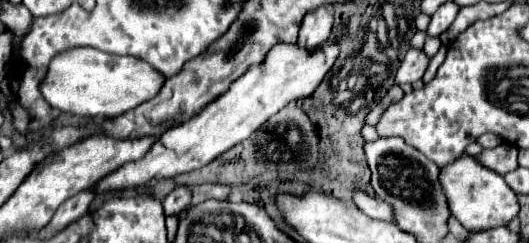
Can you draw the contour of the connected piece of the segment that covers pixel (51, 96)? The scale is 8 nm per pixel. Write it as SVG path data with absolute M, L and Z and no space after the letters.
M80 46L60 52L56 58L52 58L40 90L48 104L64 114L116 118L154 98L164 82L166 76L162 72L154 70L148 62L136 56L104 54L96 48Z

